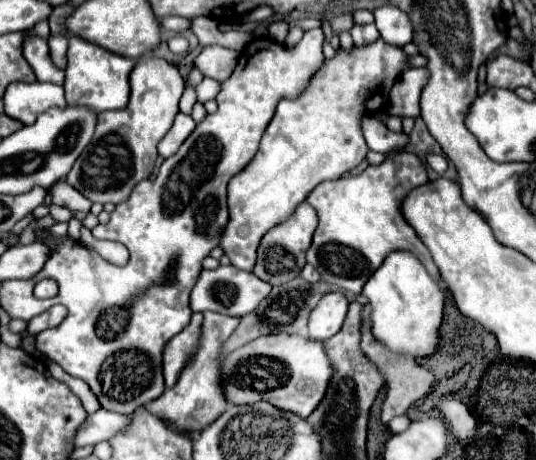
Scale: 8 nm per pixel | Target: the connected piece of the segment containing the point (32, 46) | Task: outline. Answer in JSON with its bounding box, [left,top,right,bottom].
[23,33,65,85]

